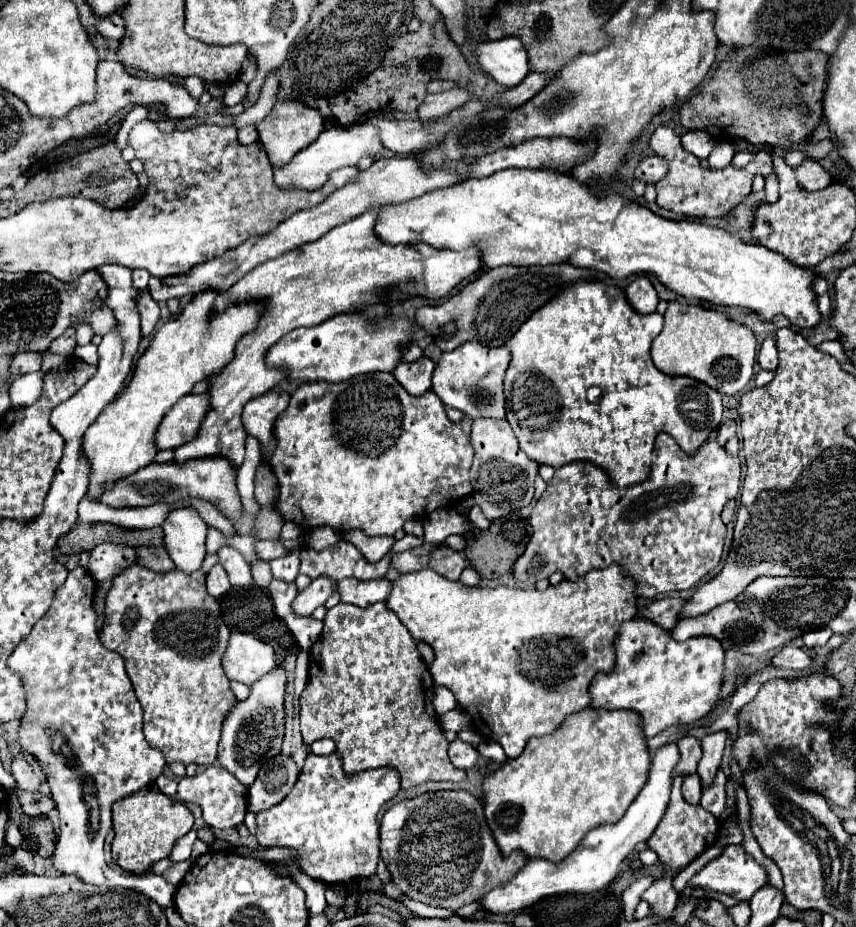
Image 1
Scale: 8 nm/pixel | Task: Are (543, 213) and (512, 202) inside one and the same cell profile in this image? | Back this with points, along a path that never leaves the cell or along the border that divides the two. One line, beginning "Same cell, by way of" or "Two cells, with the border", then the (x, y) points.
Same cell, by way of (528, 209)

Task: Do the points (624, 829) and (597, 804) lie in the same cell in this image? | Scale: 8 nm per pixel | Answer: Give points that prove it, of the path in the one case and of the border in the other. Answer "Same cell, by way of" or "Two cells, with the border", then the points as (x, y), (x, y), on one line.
Two cells, with the border (580, 842), (589, 830), (601, 824), (614, 824), (623, 818), (625, 812), (627, 812), (629, 806), (633, 804), (641, 791)

